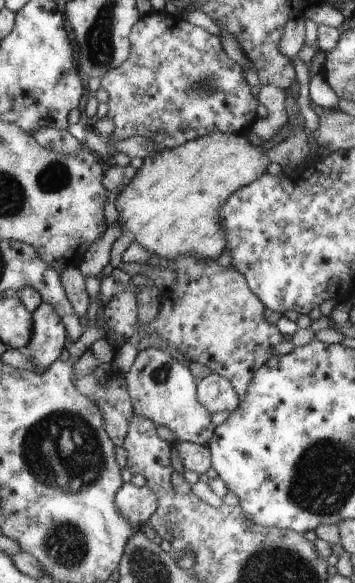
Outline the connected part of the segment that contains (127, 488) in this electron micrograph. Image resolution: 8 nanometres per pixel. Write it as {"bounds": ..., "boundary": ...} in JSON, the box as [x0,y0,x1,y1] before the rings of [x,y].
{"bounds":[115,483,158,528],"boundary":[[[130,483],[122,484],[116,492],[115,502],[118,510],[136,528],[146,523],[158,508],[158,498],[148,486],[136,487]]]}

